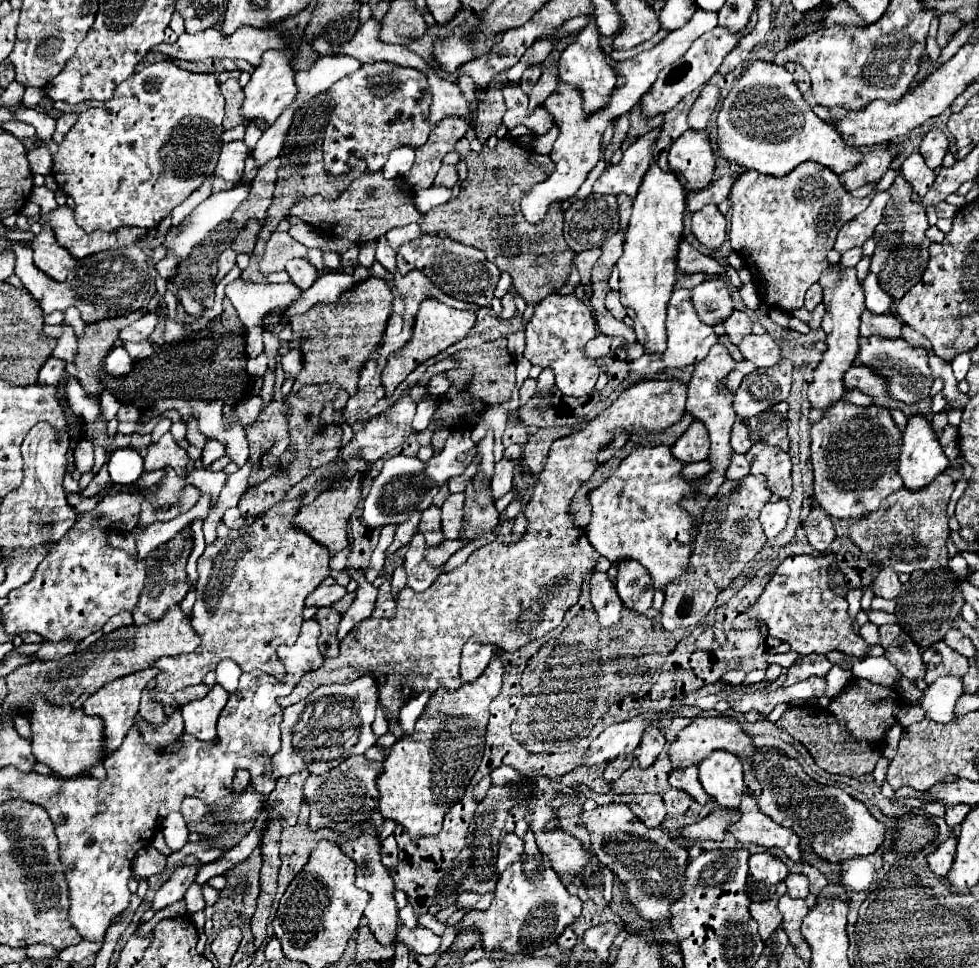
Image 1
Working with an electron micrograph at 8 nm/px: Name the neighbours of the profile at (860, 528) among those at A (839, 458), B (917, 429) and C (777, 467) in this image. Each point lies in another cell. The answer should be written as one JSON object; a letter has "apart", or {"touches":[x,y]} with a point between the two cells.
{"A":{"touches":[879,505]},"B":{"touches":[922,487]},"C":"apart"}

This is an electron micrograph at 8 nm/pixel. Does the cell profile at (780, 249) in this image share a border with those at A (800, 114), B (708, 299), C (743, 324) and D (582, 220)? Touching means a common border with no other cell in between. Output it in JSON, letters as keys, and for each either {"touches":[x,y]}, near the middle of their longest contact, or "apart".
{"A":{"touches":[794,168]},"B":"apart","C":"apart","D":"apart"}

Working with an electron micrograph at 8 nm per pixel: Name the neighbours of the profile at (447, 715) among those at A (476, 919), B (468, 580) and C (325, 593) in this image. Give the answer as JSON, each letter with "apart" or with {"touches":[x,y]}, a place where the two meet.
{"A":"apart","B":{"touches":[446,690]},"C":"apart"}

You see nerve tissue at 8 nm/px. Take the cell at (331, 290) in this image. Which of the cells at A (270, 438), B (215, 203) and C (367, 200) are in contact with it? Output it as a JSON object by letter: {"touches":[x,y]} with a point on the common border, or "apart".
{"A":"apart","B":"apart","C":"apart"}

